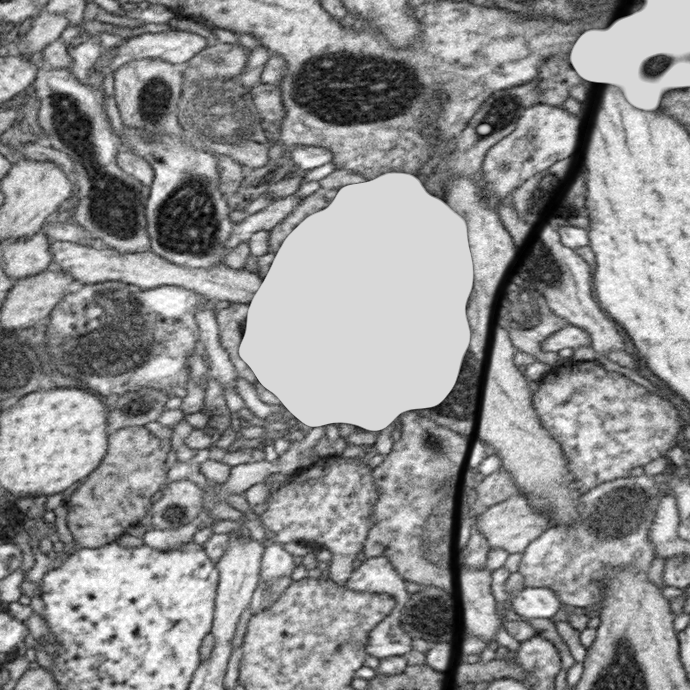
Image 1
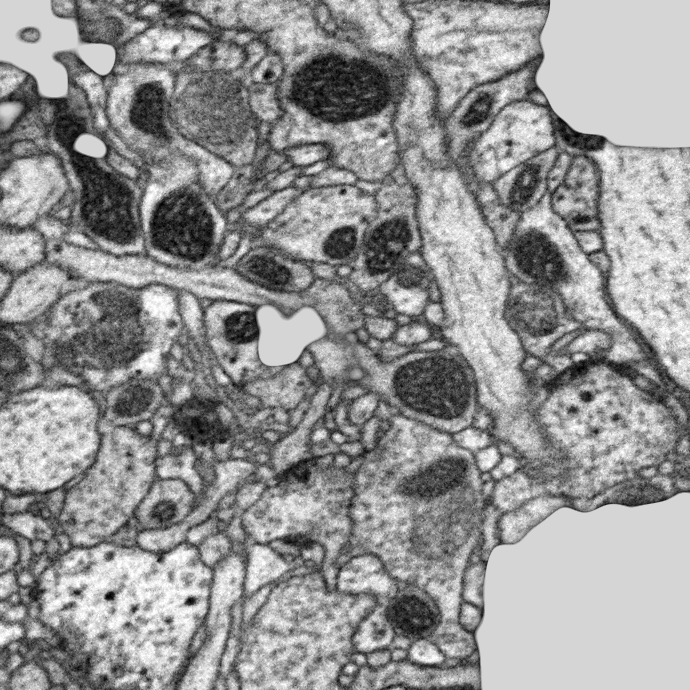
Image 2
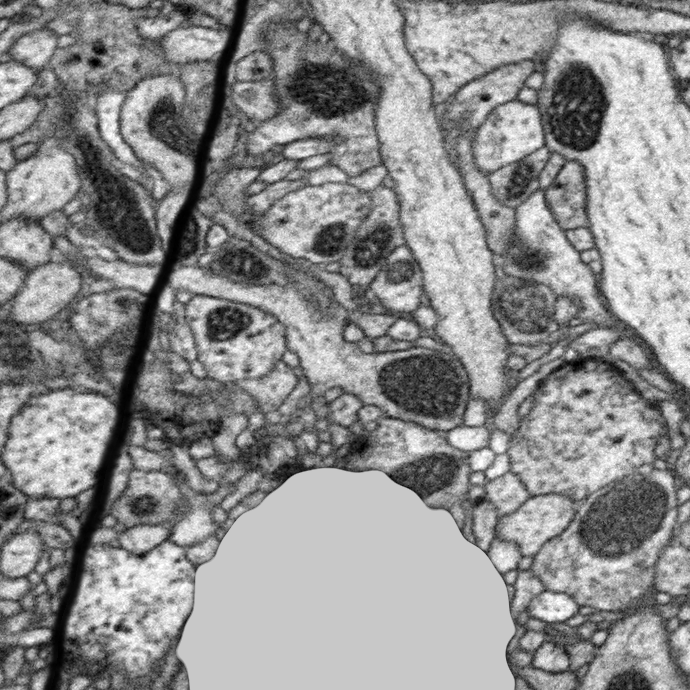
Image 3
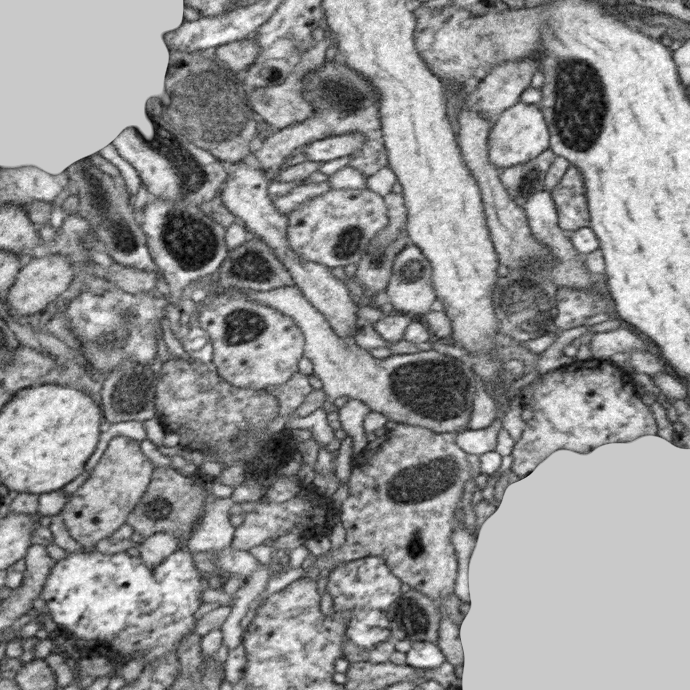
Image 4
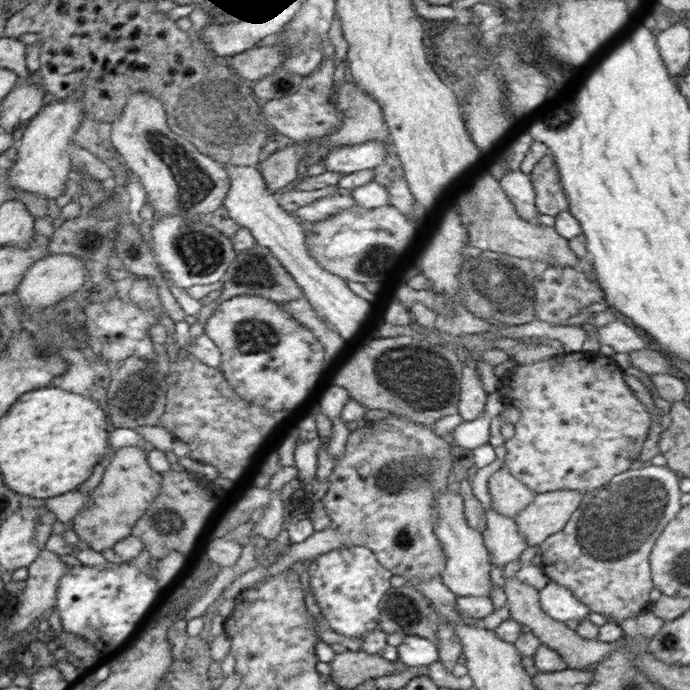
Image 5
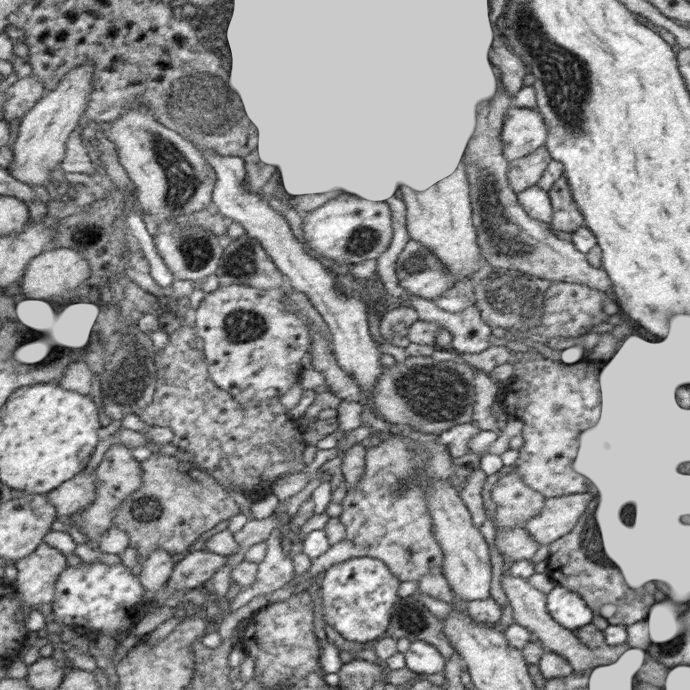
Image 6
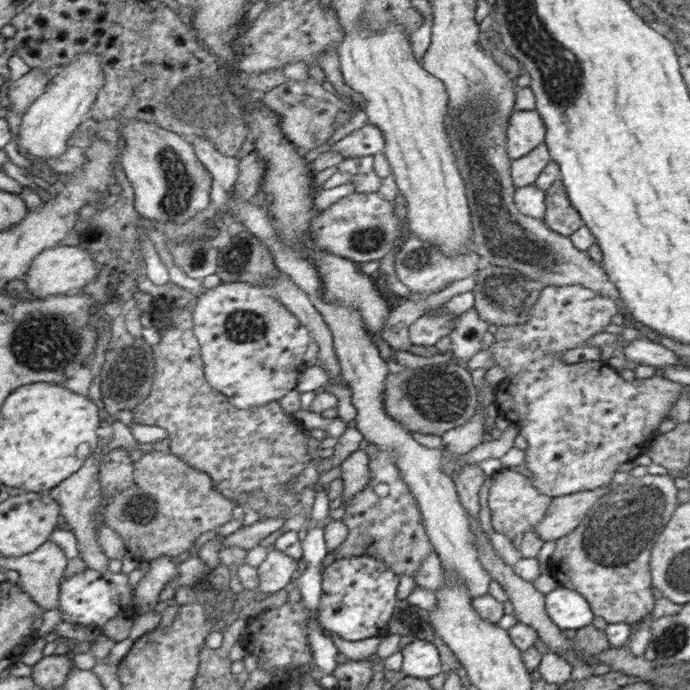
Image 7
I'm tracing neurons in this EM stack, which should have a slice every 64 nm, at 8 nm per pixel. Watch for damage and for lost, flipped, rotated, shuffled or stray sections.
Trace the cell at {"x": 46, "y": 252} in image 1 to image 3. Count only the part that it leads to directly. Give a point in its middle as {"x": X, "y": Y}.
{"x": 27, "y": 242}

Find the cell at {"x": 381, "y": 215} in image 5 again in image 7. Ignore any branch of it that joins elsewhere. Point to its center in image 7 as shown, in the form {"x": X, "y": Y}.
{"x": 363, "y": 227}

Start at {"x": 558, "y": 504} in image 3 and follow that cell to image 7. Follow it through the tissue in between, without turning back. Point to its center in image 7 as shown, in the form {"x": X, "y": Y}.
{"x": 565, "y": 515}

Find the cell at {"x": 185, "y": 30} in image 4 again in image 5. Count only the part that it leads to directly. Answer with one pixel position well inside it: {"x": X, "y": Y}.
{"x": 227, "y": 41}

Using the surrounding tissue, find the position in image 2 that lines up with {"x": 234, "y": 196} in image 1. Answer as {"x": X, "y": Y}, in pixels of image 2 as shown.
{"x": 225, "y": 194}

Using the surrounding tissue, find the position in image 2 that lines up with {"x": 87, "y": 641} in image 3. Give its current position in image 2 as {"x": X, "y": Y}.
{"x": 104, "y": 645}

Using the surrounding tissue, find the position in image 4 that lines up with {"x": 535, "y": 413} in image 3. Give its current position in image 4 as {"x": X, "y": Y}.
{"x": 541, "y": 414}

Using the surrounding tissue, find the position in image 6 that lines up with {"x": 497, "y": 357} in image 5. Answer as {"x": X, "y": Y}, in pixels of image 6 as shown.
{"x": 510, "y": 368}

